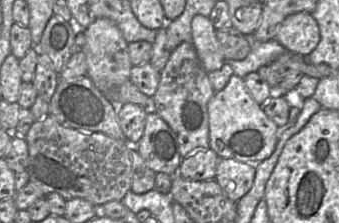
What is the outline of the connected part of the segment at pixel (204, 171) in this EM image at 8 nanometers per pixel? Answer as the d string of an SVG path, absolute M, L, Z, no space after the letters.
M211 148L197 150L181 160L178 174L193 181L215 179L219 159Z

